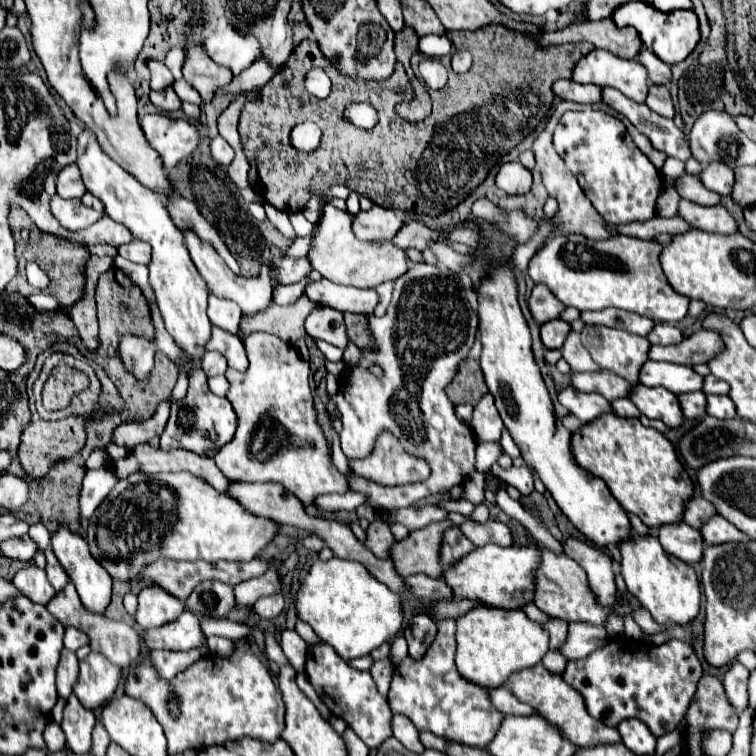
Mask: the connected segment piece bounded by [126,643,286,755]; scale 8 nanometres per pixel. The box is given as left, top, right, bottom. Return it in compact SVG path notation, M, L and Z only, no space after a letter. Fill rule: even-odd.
M236 643L230 659L206 655L172 681L160 679L150 661L146 661L130 671L126 693L140 699L156 715L164 727L170 755L184 749L206 749L242 737L272 743L284 731L286 705L282 693L260 659L240 643ZM174 691L184 691L184 717L174 717L168 709Z

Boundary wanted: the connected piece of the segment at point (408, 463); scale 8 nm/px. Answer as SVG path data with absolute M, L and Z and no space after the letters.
M382 435L376 451L368 459L350 461L350 469L378 485L406 485L428 477L428 465L408 455L392 435Z

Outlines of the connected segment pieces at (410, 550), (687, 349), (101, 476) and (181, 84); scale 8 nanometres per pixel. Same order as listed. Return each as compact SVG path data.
M450 519L430 523L418 531L412 531L408 539L402 539L392 547L392 561L400 575L408 577L414 573L426 573L432 577L442 577L440 547L442 537L448 529L456 527Z
M702 329L702 331L694 333L692 337L686 337L682 343L672 345L672 347L652 345L650 359L672 361L672 363L694 367L698 363L708 363L712 357L716 357L724 349L726 347L724 347L722 335L718 335L712 329Z
M96 469L86 471L82 491L80 491L80 513L82 519L88 519L96 507L110 495L110 491L120 481L118 473L112 469Z
M182 79L182 81L174 81L174 91L176 91L176 95L182 99L182 101L186 101L186 103L196 103L196 105L200 105L202 103L202 99L200 99L200 95Z

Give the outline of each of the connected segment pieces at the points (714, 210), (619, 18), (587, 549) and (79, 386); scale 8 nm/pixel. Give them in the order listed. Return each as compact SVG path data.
M682 199L678 205L678 215L682 215L692 227L706 231L706 233L720 233L720 235L738 233L738 223L726 211L724 205L704 207L704 205L692 203L688 199Z
M632 1L632 3L624 3L624 7L618 7L612 19L618 23L618 27L628 27L628 25L636 27L636 31L640 31L640 39L644 39L644 45L650 47L664 63L670 63L670 65L684 61L700 41L700 25L694 11L662 13L648 3Z
M566 539L564 551L568 557L578 561L578 565L586 571L588 583L596 593L602 605L616 603L616 575L612 571L612 557L594 545L588 545L578 539Z
M60 365L56 371L52 371L50 379L44 385L42 403L46 411L60 411L64 409L72 397L88 387L88 377L76 369L70 369L66 365Z

